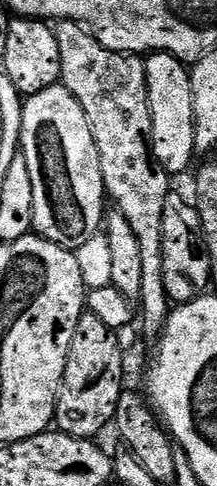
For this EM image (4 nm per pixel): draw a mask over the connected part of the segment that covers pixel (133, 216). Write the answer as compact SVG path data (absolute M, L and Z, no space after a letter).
M61 20L55 25L58 38L58 55L62 58L60 83L74 98L78 98L78 106L86 110L86 122L90 122L90 130L94 134L94 142L98 146L98 158L102 166L104 191L107 199L114 203L115 211L130 222L134 234L138 238L140 257L142 258L142 290L138 297L138 320L146 337L159 337L168 324L170 301L166 294L166 282L162 278L162 210L165 209L166 198L170 195L168 180L170 173L158 163L152 153L152 123L150 122L150 102L146 90L145 57L140 54L115 52L102 42L92 37L91 32L83 24L74 20Z

